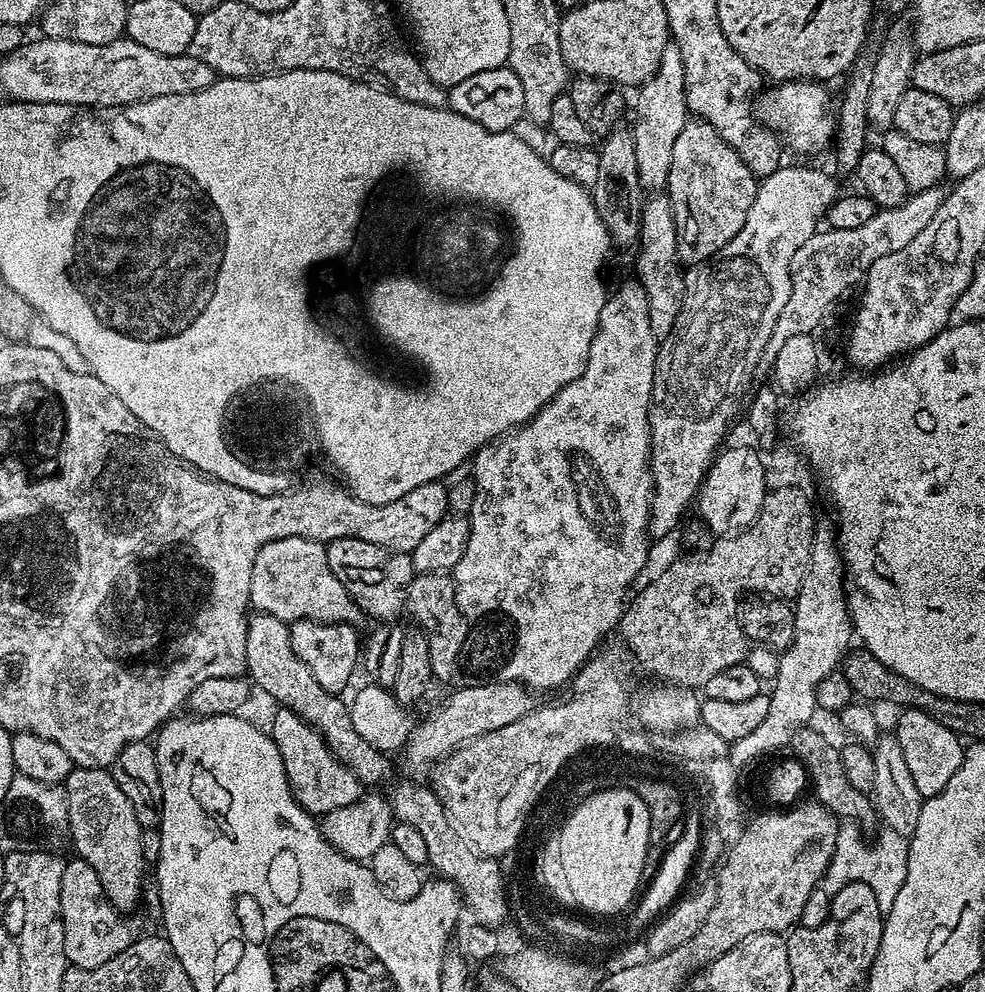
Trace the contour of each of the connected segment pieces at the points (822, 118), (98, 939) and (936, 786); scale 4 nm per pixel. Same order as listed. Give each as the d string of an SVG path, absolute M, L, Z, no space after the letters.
M786 80L768 87L757 97L754 106L754 116L759 123L771 128L787 147L789 144L796 152L820 152L833 143L834 100L828 97L823 83Z
M72 858L62 870L62 890L60 891L62 906L62 926L64 927L64 945L66 958L73 968L94 970L94 966L102 966L102 962L110 962L134 939L129 917L120 912L106 898L102 890L102 882L98 882L98 874L94 874L94 866L84 860Z
M907 708L900 712L896 720L894 735L898 746L902 746L902 755L906 758L906 767L910 770L910 778L914 778L914 786L918 786L918 794L927 798L938 794L954 778L958 766L964 761L965 741L954 730L942 726L941 722L927 716L920 708Z

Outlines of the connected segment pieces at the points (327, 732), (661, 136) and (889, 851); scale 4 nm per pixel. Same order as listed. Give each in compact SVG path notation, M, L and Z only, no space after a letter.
M256 612L248 617L246 630L246 672L251 683L260 688L281 708L296 712L328 744L330 751L339 758L360 780L361 785L384 784L392 776L392 764L389 753L374 750L370 742L365 742L354 730L350 718L350 707L340 701L341 697L334 692L322 690L318 678L310 674L310 666L294 654L290 646L290 630L283 620L274 618L265 612Z
M675 42L668 43L662 50L658 70L646 83L639 85L637 92L640 93L636 96L636 121L630 124L630 131L638 154L638 178L641 189L660 190L668 182L674 138L682 134L690 119L686 106L686 76L682 70L682 54Z
M889 830L882 831L876 844L847 844L836 845L832 861L827 873L819 882L819 887L831 894L850 882L866 882L870 890L874 890L874 898L878 898L878 906L888 913L894 906L894 898L898 898L898 890L902 890L902 882L906 882L906 866L908 865L908 840Z

